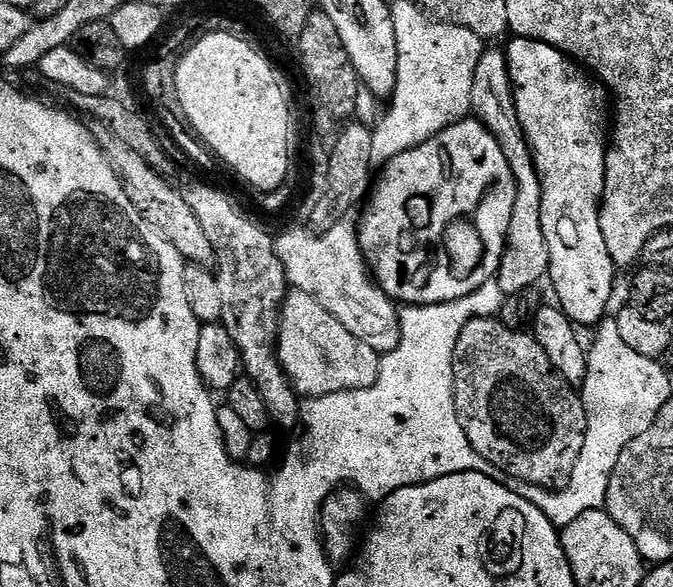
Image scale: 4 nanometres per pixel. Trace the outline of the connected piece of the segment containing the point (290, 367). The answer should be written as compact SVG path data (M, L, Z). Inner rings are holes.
M289 291L278 324L278 355L292 389L304 398L368 388L377 378L381 353L358 342L334 314L330 314L310 294Z

